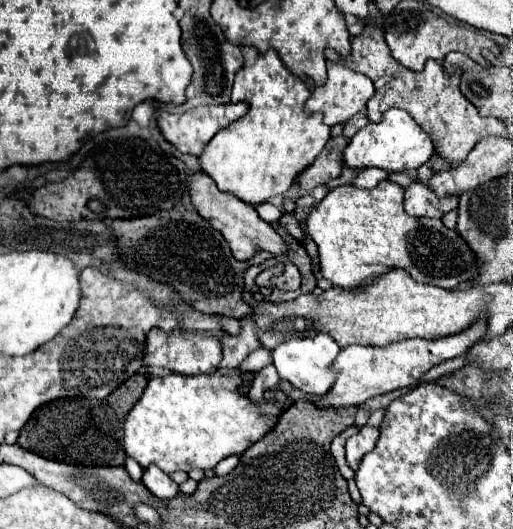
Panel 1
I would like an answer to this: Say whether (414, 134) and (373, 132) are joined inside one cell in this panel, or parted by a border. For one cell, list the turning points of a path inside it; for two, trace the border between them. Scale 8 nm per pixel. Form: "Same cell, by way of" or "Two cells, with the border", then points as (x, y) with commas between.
Same cell, by way of (394, 132)

